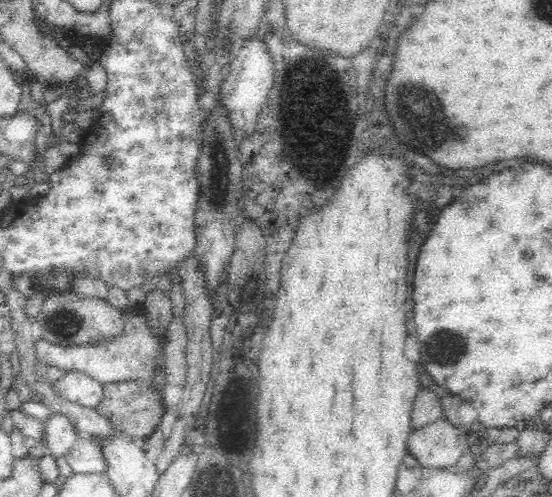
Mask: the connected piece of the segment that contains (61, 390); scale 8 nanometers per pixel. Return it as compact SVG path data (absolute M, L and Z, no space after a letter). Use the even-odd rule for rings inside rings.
M76 370L66 371L53 385L56 394L72 404L96 409L104 400L104 385Z

